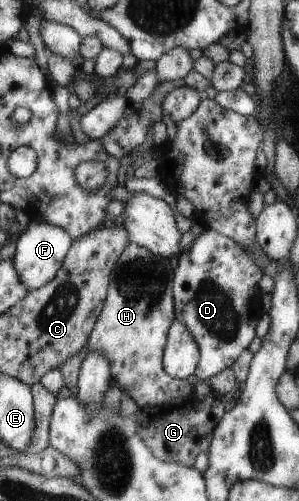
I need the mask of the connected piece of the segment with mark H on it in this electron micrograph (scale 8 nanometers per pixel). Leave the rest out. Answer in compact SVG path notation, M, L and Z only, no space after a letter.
M129 242L112 272L108 300L104 303L104 310L101 311L88 345L89 350L100 350L107 357L112 379L118 379L123 393L128 391L141 408L161 406L173 399L186 399L193 393L193 387L187 380L173 378L164 369L164 348L167 346L168 332L177 321L176 311L175 272L170 259Z

